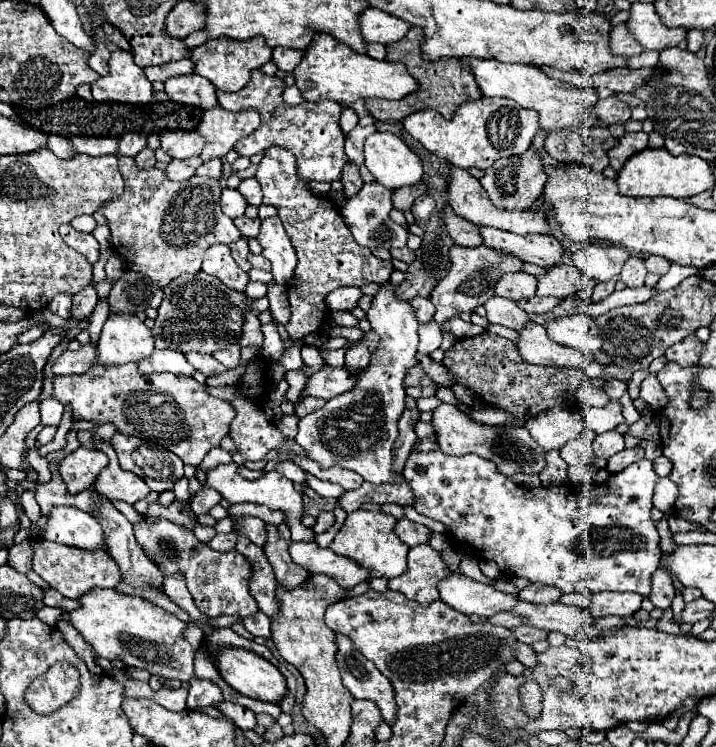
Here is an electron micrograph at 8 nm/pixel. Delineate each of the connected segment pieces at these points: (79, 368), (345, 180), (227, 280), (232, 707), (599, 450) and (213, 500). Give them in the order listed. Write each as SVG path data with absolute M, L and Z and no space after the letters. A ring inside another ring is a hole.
M88 340L86 344L80 344L78 350L66 350L52 364L52 372L56 376L60 376L60 374L82 374L90 366L94 366L94 358L96 358L96 342Z
M346 162L346 164L344 164L340 182L344 184L344 194L346 194L348 198L354 196L354 194L362 188L362 184L364 184L362 178L360 178L360 174L358 174L358 166L352 164L352 162Z
M214 244L204 252L202 270L220 278L226 286L230 286L238 292L244 292L244 286L250 280L248 274L244 270L240 270L240 266L234 262L230 248L226 244Z
M222 702L216 706L222 714L226 714L236 726L240 726L242 730L254 730L256 728L256 716L252 710L246 710L238 704L232 704L232 702Z
M610 430L610 432L604 432L604 434L598 434L592 442L592 448L594 448L594 454L600 456L600 458L610 458L614 456L616 452L620 452L624 448L624 436L618 434L616 430Z
M202 486L200 492L196 492L196 494L192 496L190 506L192 506L192 510L196 512L196 516L200 516L200 514L206 514L206 512L208 512L214 504L218 504L220 500L222 500L222 496L220 496L214 488Z

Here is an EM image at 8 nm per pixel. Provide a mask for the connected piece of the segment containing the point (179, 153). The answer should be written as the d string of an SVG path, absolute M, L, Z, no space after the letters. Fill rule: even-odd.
M166 130L160 134L160 148L170 158L184 160L184 158L198 156L202 152L202 146L204 146L204 142L198 132L182 132L182 130L170 132L170 130Z

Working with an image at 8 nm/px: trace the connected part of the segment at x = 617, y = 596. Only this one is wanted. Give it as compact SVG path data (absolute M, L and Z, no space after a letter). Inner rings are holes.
M596 592L590 594L590 614L596 616L606 616L606 614L616 614L616 616L632 616L644 598L634 592Z

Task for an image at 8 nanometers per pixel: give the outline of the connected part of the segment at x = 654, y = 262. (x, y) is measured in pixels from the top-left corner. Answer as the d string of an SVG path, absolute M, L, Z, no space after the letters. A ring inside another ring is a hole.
M644 256L644 264L646 264L646 270L652 272L652 274L666 274L668 268L670 268L670 262L666 262L666 258L658 258L658 256Z

